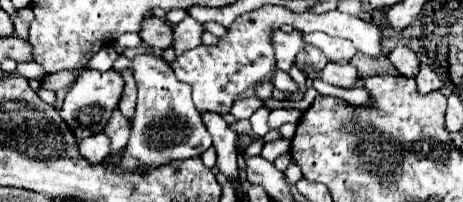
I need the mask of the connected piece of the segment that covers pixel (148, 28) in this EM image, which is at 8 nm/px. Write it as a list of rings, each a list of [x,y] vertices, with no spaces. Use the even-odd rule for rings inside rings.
[[[149,16],[141,22],[141,30],[139,30],[139,36],[145,44],[149,44],[151,48],[155,50],[165,50],[171,46],[171,40],[173,40],[173,28],[155,18],[155,16]]]

